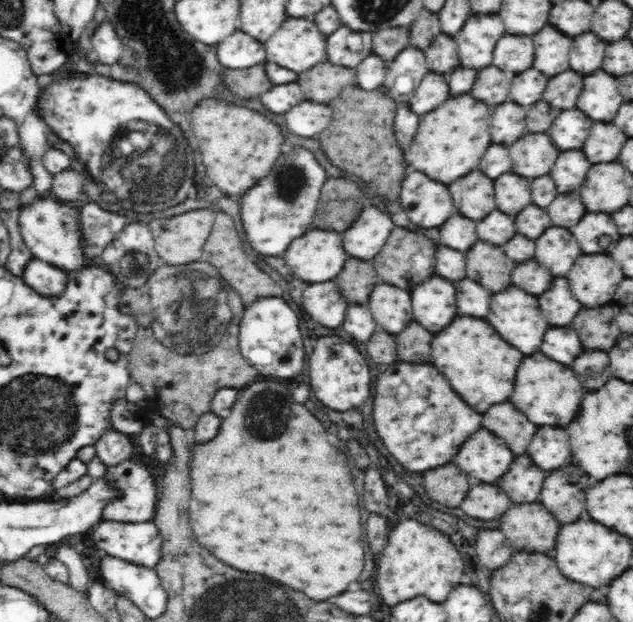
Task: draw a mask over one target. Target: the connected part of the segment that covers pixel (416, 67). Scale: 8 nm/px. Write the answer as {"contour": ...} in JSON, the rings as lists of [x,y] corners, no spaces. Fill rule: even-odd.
{"contour":[[[405,48],[400,51],[400,54],[396,56],[394,62],[388,62],[388,70],[384,76],[384,85],[388,88],[394,86],[395,80],[399,76],[410,76],[414,86],[420,84],[422,76],[428,72],[428,66],[426,66],[426,58],[420,50],[416,48]]]}

